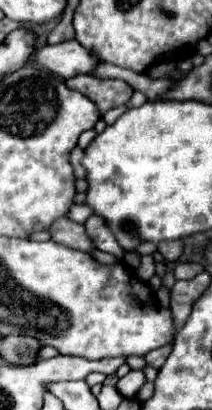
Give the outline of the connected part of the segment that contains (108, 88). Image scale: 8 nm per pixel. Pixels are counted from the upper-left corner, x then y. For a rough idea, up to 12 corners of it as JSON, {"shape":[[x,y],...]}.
{"shape":[[88,74],[66,86],[88,96],[100,116],[126,104],[134,90],[124,80]]}

